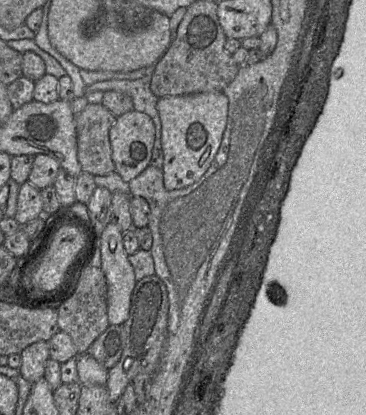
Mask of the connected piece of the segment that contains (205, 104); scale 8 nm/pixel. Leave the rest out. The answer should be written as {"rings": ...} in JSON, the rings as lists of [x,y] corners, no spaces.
{"rings":[[[223,91],[165,96],[157,101],[162,124],[163,180],[167,190],[197,182],[210,167],[220,147],[228,120],[228,98]]]}

